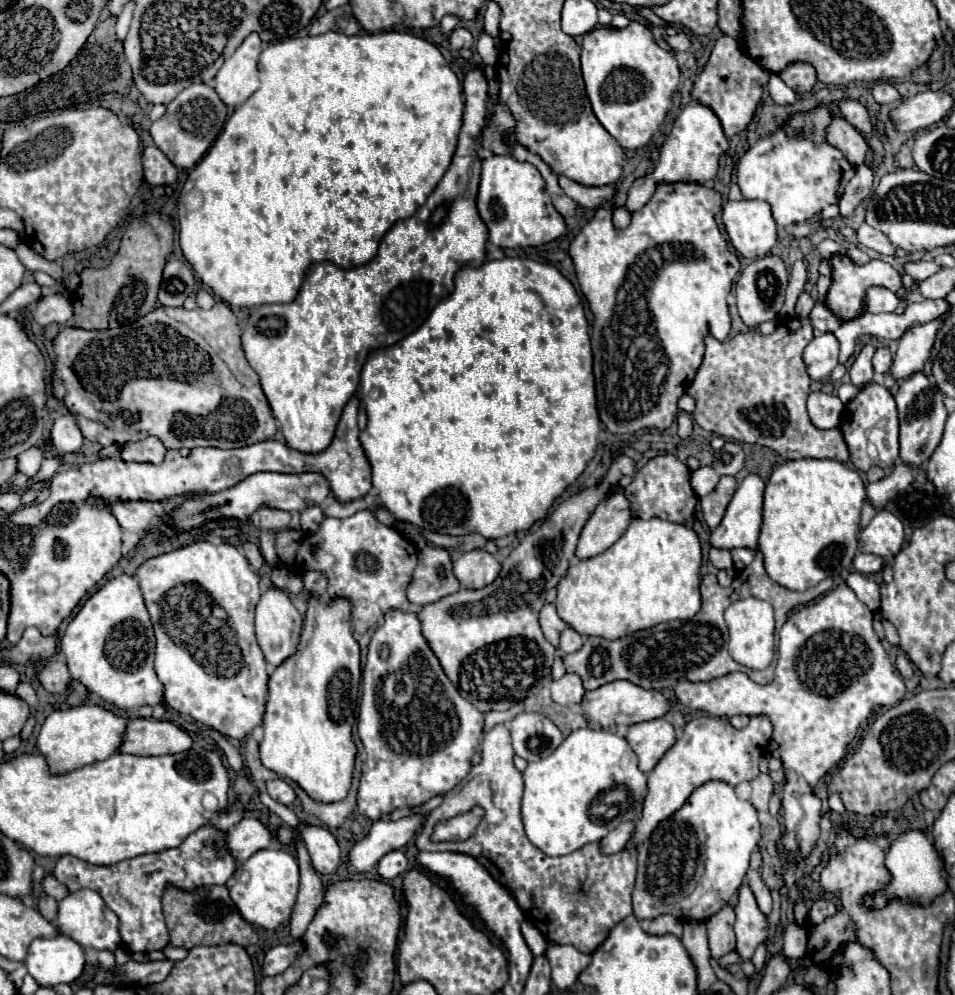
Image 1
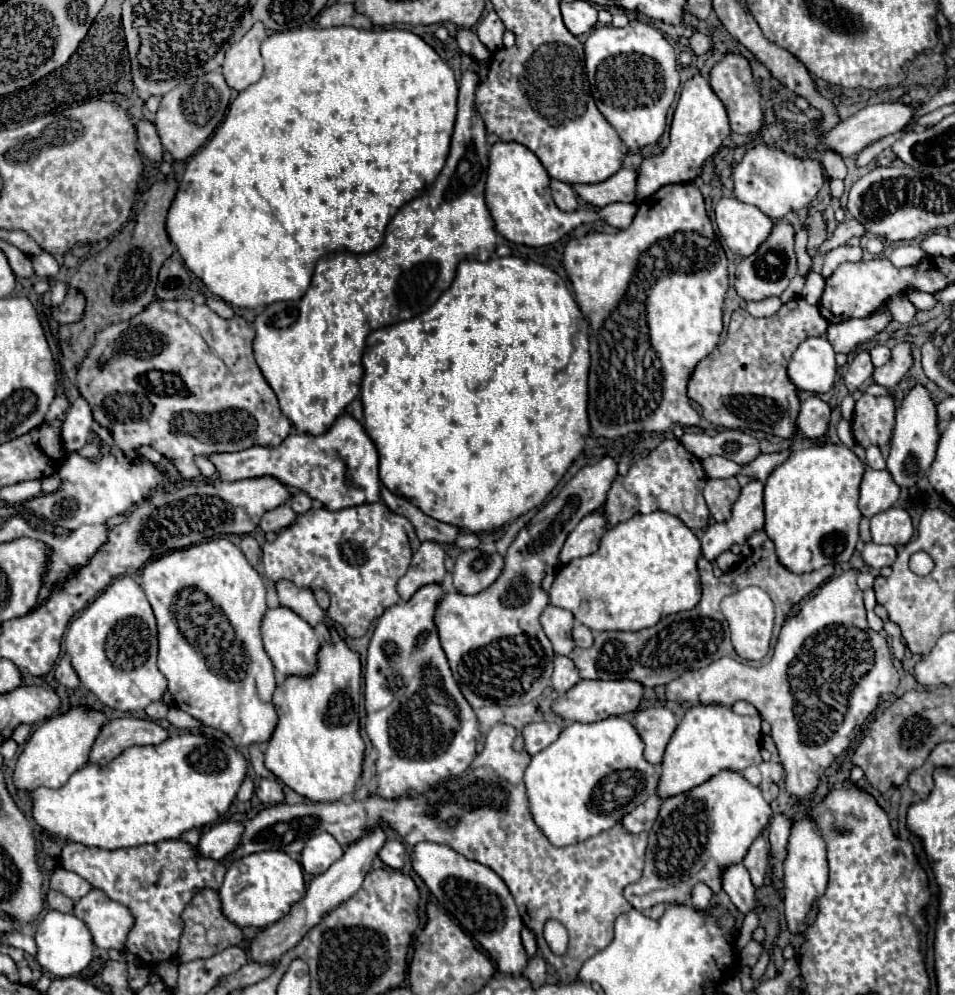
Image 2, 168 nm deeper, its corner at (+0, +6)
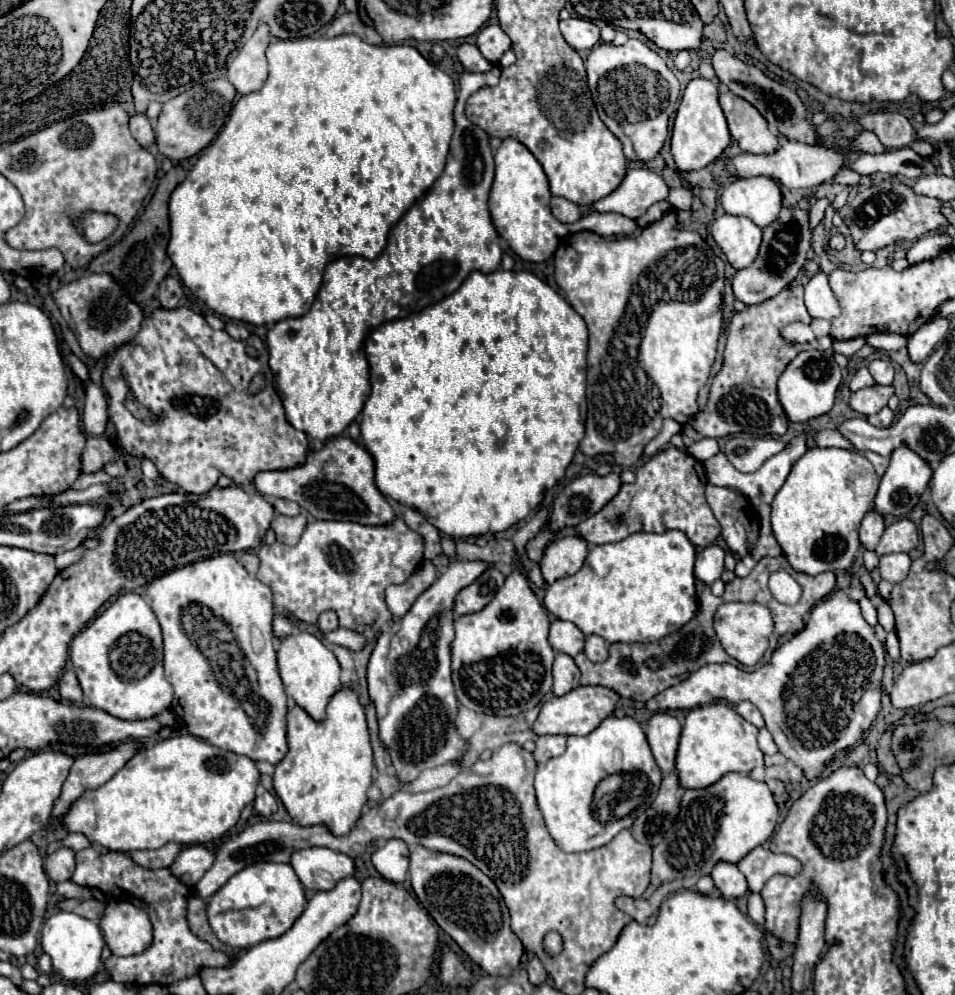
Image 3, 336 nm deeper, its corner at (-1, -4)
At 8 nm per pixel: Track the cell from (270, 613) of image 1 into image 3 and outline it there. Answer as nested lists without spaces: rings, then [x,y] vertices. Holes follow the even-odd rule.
[[[296,633],[296,635],[286,635],[280,637],[280,647],[278,647],[278,671],[286,689],[286,695],[292,697],[312,719],[320,721],[324,717],[326,703],[330,701],[332,693],[336,693],[342,683],[340,683],[340,667],[330,649],[326,645],[310,635],[310,633]]]

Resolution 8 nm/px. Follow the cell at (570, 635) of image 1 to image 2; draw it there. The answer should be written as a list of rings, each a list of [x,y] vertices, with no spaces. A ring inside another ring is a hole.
[[[575,623],[575,629],[573,629],[573,641],[577,647],[591,647],[593,645],[593,631],[581,623]]]

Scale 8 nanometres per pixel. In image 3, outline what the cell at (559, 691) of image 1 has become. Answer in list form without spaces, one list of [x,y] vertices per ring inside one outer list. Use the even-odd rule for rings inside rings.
[[[564,653],[556,655],[552,675],[554,675],[552,693],[558,697],[570,693],[572,689],[576,689],[580,685],[580,671],[570,655],[564,655]]]

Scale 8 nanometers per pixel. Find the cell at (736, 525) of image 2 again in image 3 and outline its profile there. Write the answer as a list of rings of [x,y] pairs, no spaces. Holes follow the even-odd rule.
[[[708,545],[702,549],[702,553],[696,557],[694,573],[700,581],[712,585],[716,579],[720,579],[724,571],[724,549],[720,545]]]

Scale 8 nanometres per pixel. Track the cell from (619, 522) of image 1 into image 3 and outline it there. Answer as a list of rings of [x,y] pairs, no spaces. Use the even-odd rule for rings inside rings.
[[[566,535],[562,539],[556,539],[552,545],[548,545],[540,561],[540,569],[546,583],[554,583],[560,577],[570,577],[578,573],[586,557],[588,557],[588,545],[586,541],[582,541],[582,537]]]

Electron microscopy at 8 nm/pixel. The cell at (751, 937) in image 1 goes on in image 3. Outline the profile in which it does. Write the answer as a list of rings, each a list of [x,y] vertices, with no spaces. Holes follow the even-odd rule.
[[[720,861],[712,871],[712,879],[714,879],[714,885],[720,889],[722,897],[726,897],[726,899],[742,897],[748,891],[746,877],[742,877],[740,869],[732,863]]]

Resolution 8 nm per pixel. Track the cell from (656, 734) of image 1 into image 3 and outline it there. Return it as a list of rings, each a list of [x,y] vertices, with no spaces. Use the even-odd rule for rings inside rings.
[[[654,713],[646,725],[646,739],[662,773],[674,771],[674,757],[680,739],[680,723],[670,713]]]

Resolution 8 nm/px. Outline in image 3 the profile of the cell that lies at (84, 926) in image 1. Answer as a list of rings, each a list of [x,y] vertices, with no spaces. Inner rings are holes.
[[[108,901],[98,927],[114,955],[142,953],[152,941],[152,925],[146,911],[128,901]]]

